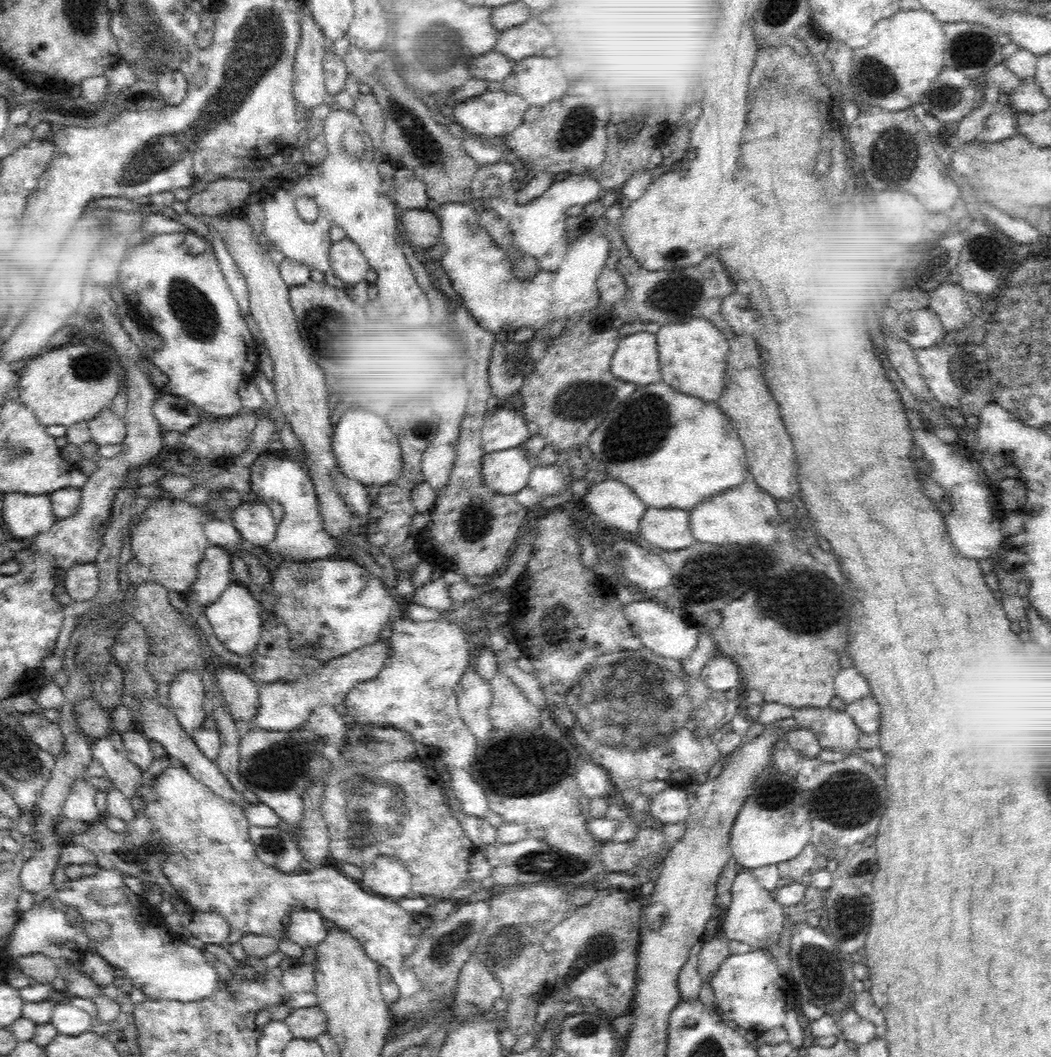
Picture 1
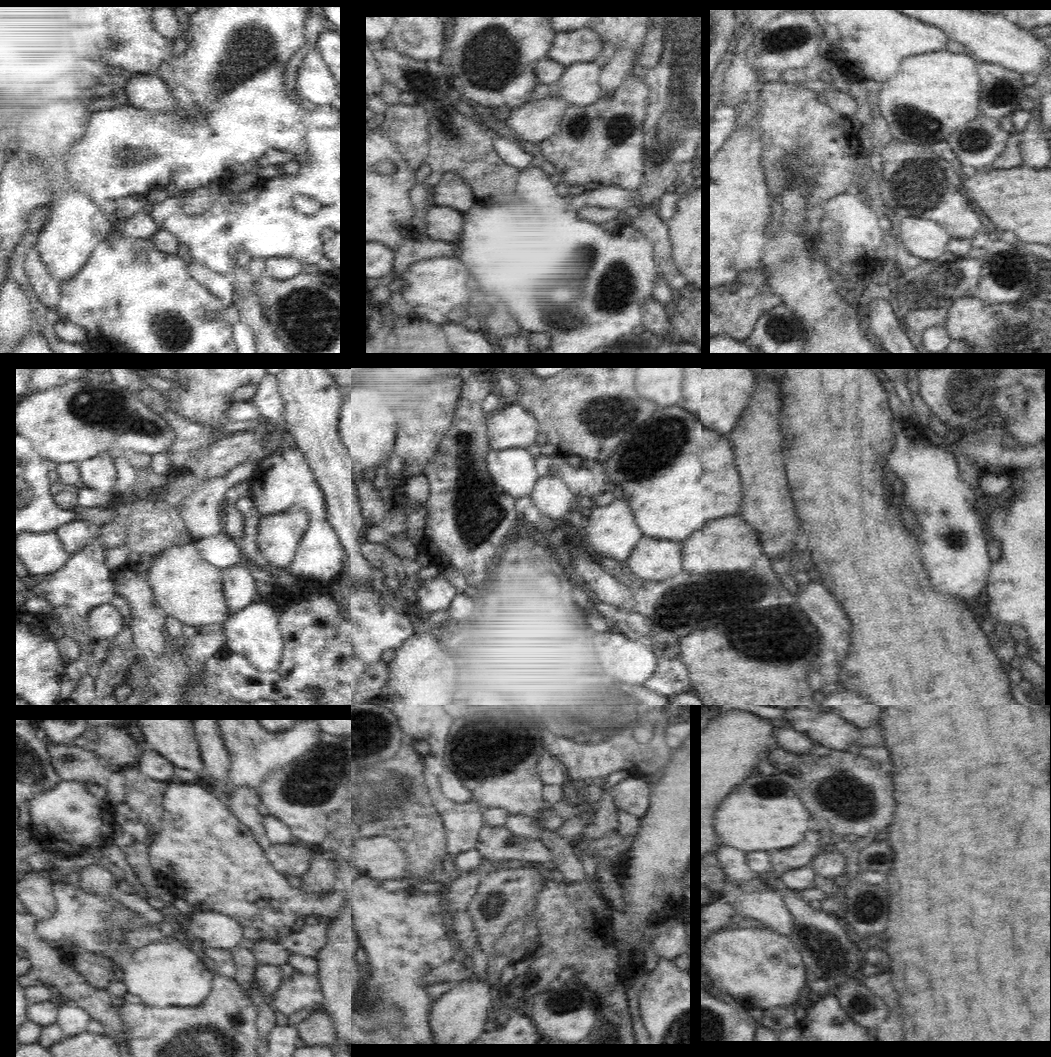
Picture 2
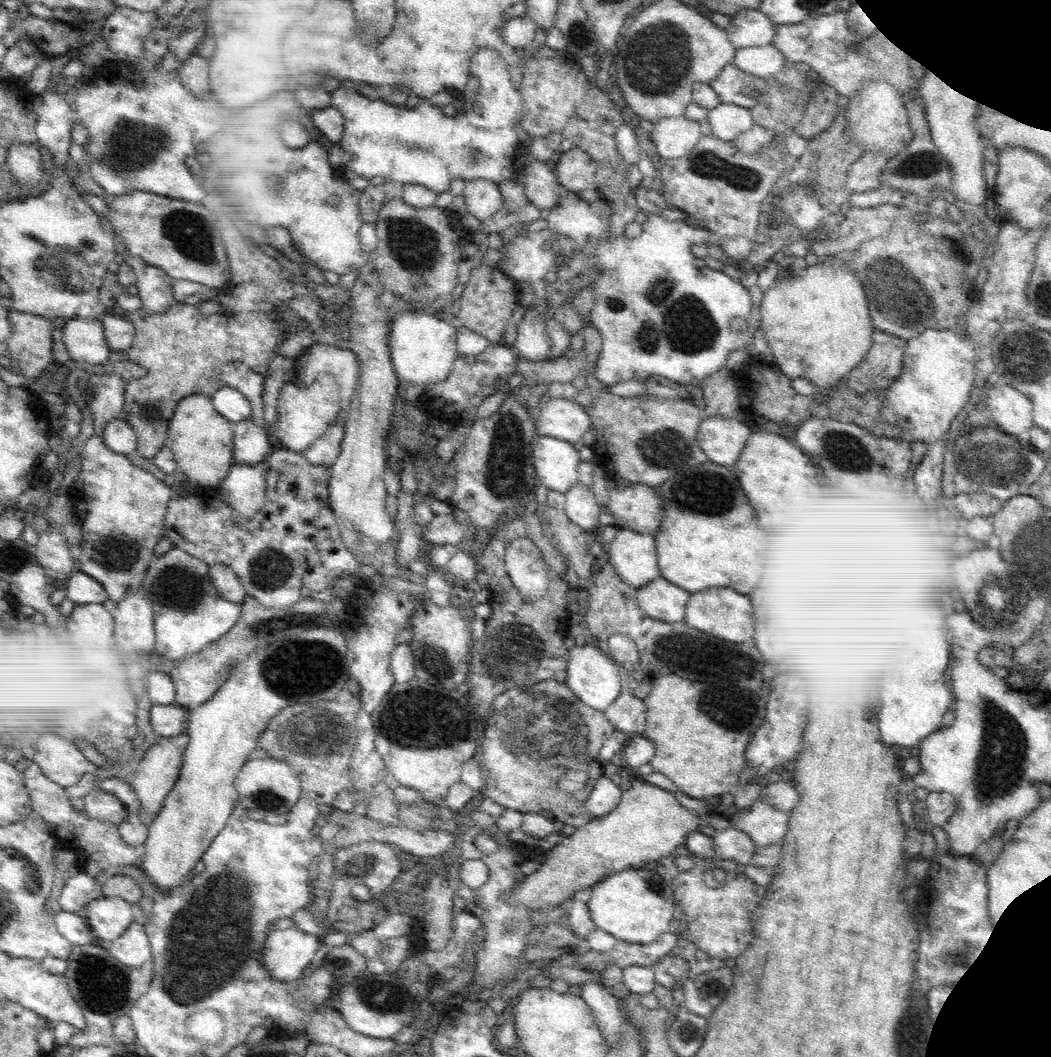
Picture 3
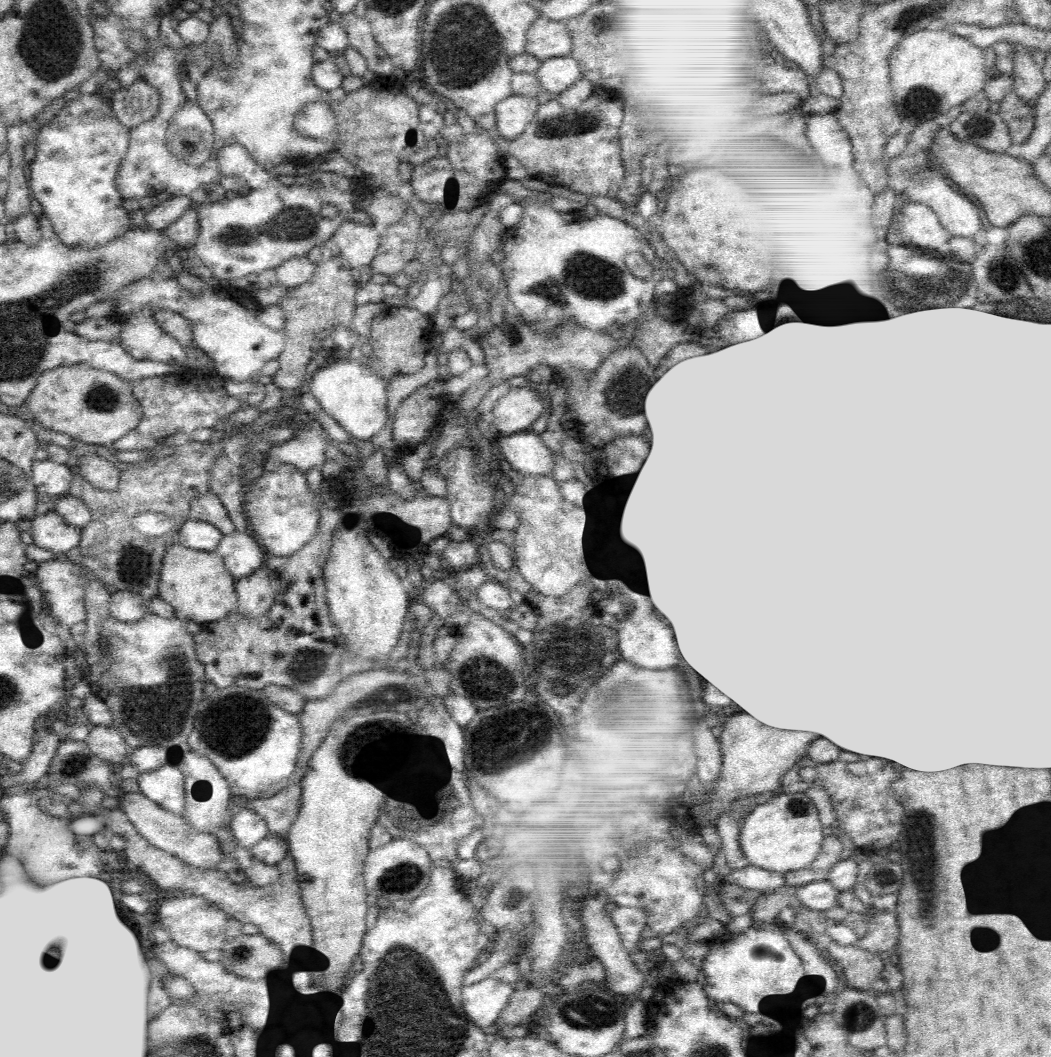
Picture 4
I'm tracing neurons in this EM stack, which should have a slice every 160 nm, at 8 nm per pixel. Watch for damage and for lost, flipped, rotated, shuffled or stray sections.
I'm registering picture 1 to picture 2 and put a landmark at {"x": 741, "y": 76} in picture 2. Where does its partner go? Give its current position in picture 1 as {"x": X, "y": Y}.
{"x": 720, "y": 65}

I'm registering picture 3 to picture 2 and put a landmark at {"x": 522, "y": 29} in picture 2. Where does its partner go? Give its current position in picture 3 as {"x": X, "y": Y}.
{"x": 692, "y": 42}

